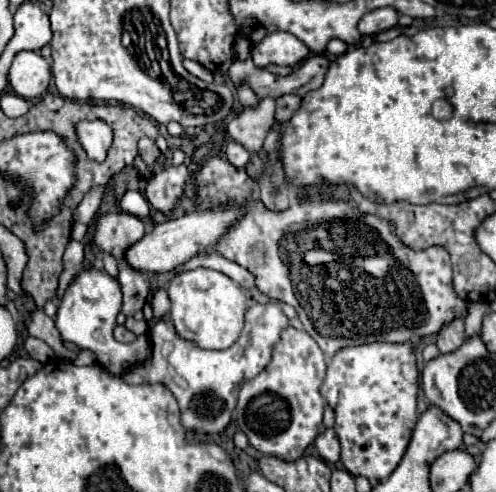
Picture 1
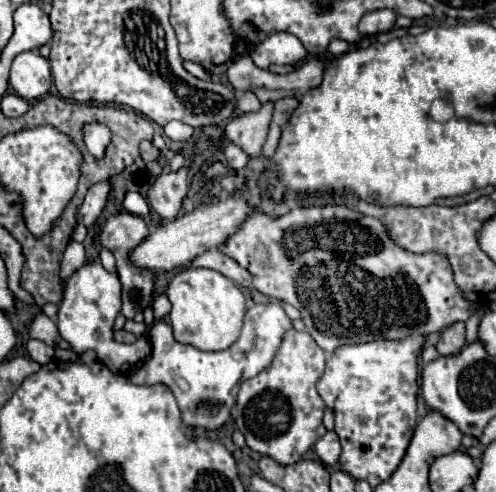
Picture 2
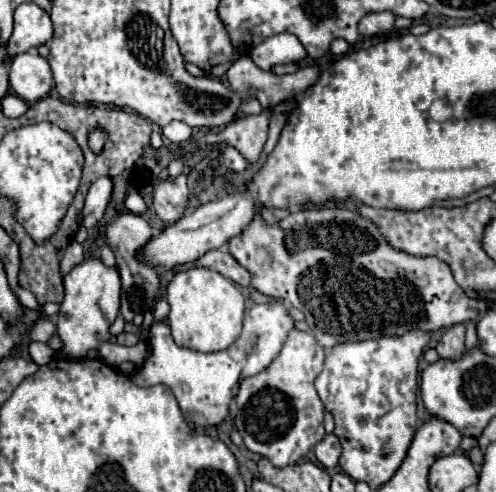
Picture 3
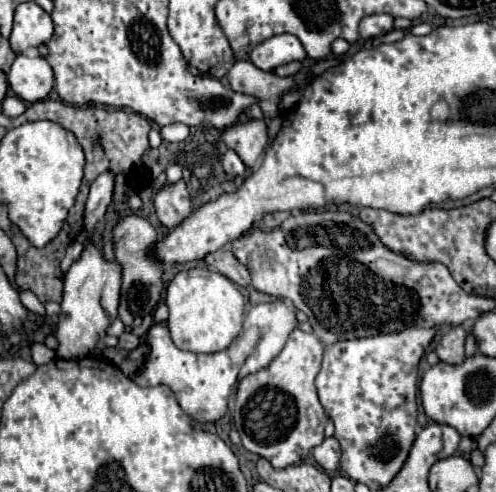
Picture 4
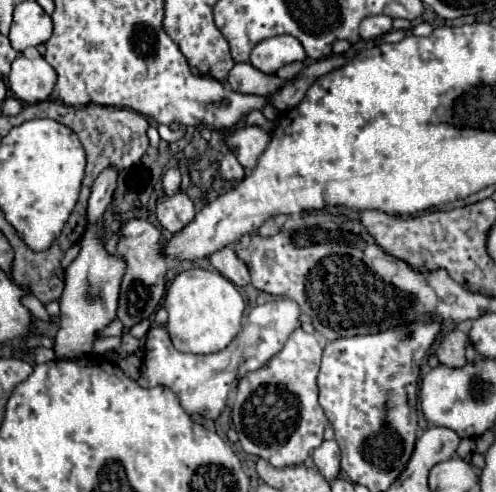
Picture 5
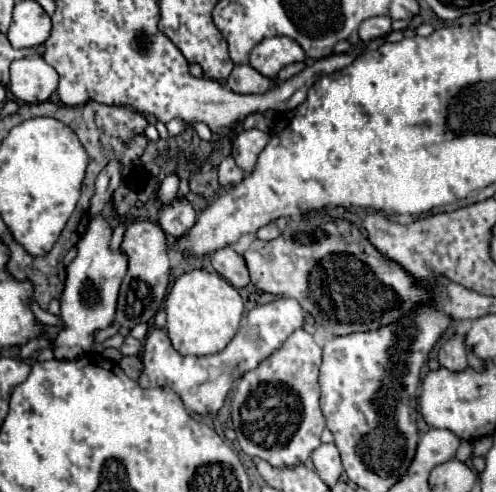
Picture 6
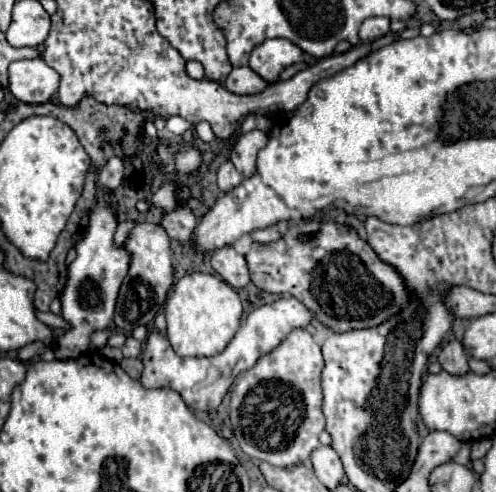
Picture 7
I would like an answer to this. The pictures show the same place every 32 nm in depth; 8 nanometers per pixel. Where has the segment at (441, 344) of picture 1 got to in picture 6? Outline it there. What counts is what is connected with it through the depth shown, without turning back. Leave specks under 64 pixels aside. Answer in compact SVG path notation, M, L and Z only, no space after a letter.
M452 334L442 348L438 350L438 362L440 366L448 370L464 370L468 366L466 362L466 344L462 334Z

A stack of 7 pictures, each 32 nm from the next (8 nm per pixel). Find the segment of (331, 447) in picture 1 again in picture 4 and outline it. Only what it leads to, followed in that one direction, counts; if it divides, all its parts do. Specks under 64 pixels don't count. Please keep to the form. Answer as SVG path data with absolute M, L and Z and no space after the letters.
M334 436L330 438L324 438L322 444L318 444L314 450L314 458L318 462L318 466L328 472L328 474L334 474L336 468L338 468L338 460L340 460L340 444Z

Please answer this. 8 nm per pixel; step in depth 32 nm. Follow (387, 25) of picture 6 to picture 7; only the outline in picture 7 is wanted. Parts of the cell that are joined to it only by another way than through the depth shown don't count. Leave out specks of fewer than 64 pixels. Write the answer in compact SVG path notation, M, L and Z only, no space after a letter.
M384 16L368 18L360 26L360 40L362 42L370 42L370 40L386 36L388 32L390 32L390 18L384 18Z

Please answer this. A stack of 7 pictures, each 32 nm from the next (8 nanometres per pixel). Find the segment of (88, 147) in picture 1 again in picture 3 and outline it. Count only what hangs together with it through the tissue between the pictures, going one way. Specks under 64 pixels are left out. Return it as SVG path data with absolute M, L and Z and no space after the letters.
M92 128L92 130L88 132L88 146L90 146L90 150L96 152L96 154L102 152L106 140L108 140L108 132L106 132L104 128Z

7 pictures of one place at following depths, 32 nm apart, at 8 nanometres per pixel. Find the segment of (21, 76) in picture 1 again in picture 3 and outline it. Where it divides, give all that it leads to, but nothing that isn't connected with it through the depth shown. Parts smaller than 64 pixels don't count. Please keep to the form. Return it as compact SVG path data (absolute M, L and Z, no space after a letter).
M18 54L10 68L10 86L26 102L44 98L52 88L52 70L46 58L38 54Z

